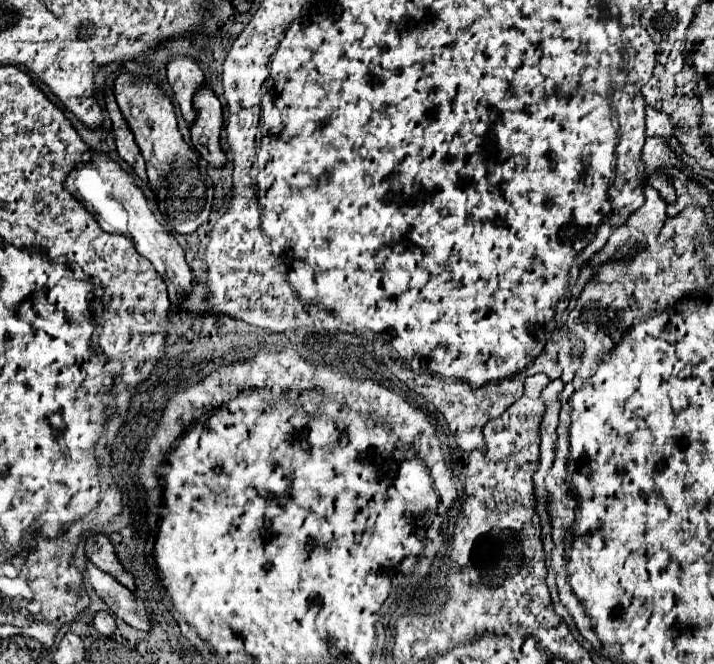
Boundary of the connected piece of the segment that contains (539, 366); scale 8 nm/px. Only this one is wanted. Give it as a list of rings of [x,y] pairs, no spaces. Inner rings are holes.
[[[547,341],[543,347],[543,353],[525,367],[523,375],[531,376],[536,373],[545,373],[551,381],[561,377],[561,367],[557,365],[557,343],[555,341]]]

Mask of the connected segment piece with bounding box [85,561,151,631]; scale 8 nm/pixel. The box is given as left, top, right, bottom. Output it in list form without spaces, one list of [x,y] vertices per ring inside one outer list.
[[[91,561],[85,563],[85,577],[115,617],[123,619],[127,625],[141,631],[151,629],[151,621],[147,621],[147,611],[141,599],[137,599],[127,587],[123,587],[121,583],[111,579],[111,575],[97,569]]]

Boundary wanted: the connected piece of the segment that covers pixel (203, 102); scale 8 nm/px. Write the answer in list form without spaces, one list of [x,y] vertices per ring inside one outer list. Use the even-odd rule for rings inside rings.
[[[203,83],[199,87],[199,91],[195,91],[193,105],[197,109],[197,117],[195,117],[195,123],[191,123],[191,127],[189,127],[191,141],[207,163],[211,163],[215,167],[223,167],[225,155],[219,145],[223,109],[221,109],[221,103],[215,97],[215,93],[207,87],[207,83]]]

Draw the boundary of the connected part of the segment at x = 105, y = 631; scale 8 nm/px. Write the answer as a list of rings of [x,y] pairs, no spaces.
[[[97,611],[93,615],[93,627],[95,631],[99,631],[101,635],[111,635],[115,631],[115,619],[111,613],[107,611]]]

